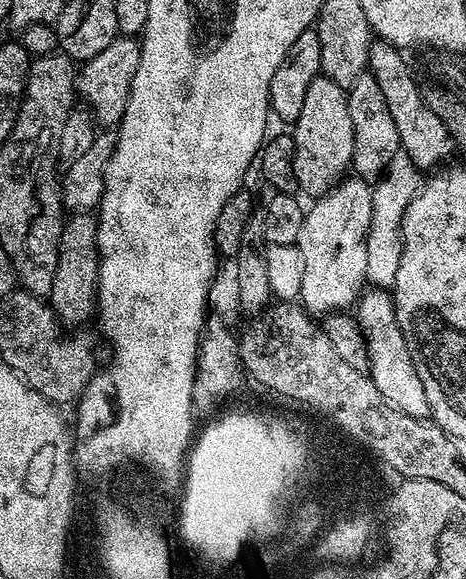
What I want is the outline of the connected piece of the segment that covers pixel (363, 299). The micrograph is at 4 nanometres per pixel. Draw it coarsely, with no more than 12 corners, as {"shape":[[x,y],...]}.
{"shape":[[392,294],[355,304],[367,374],[391,409],[430,418]]}

